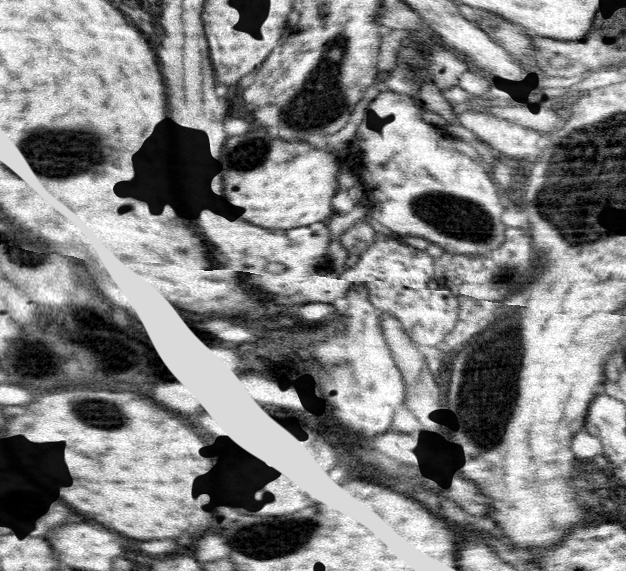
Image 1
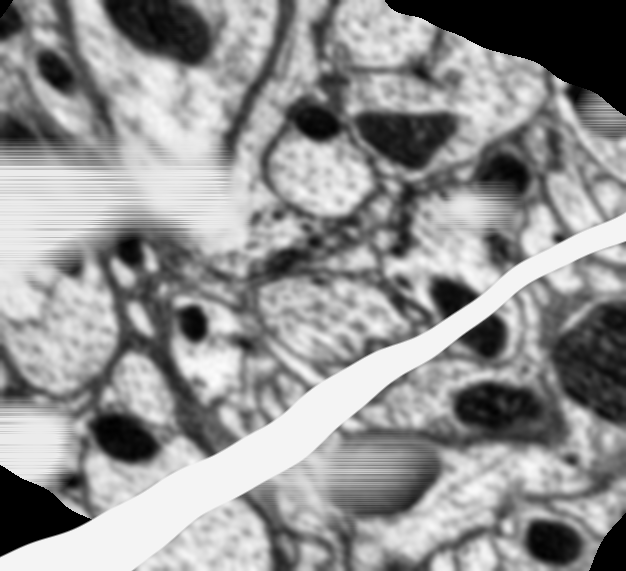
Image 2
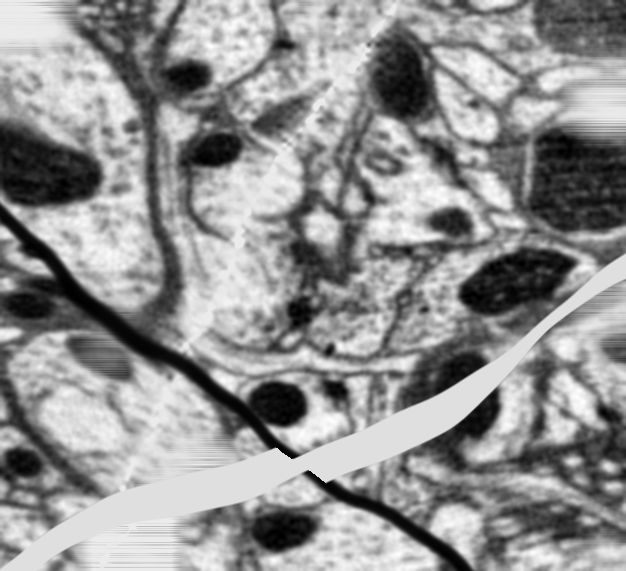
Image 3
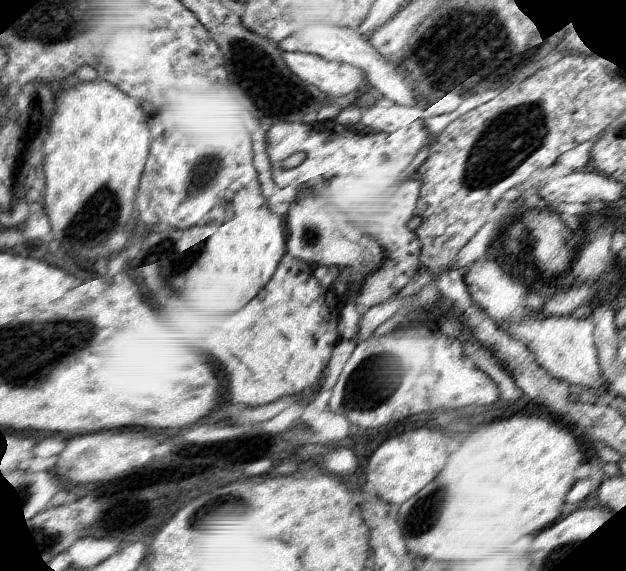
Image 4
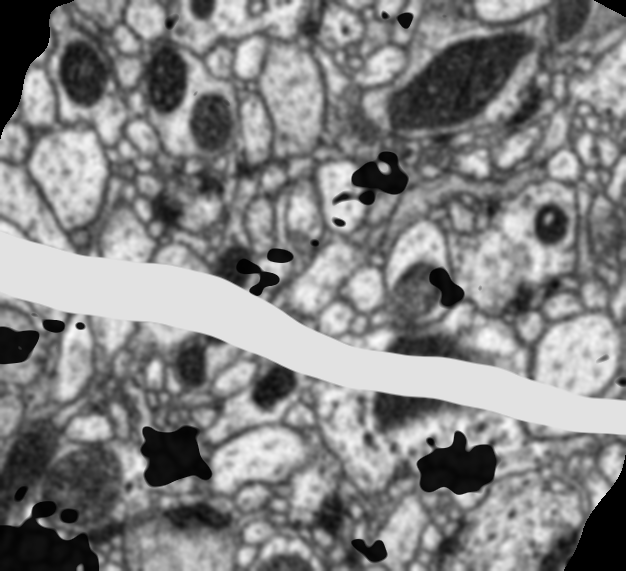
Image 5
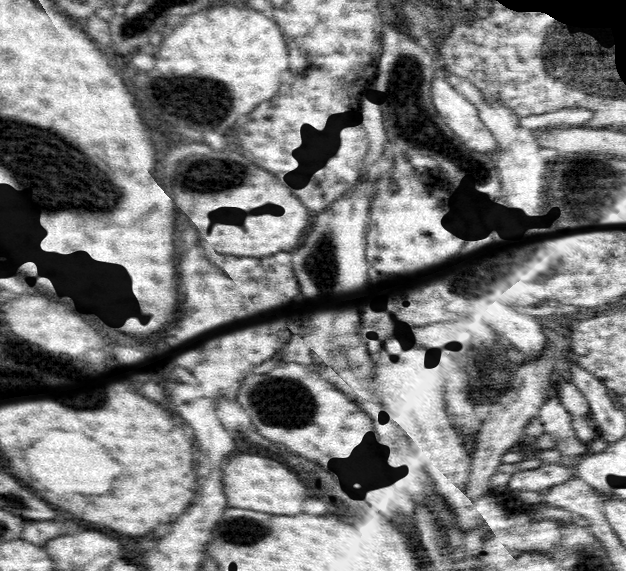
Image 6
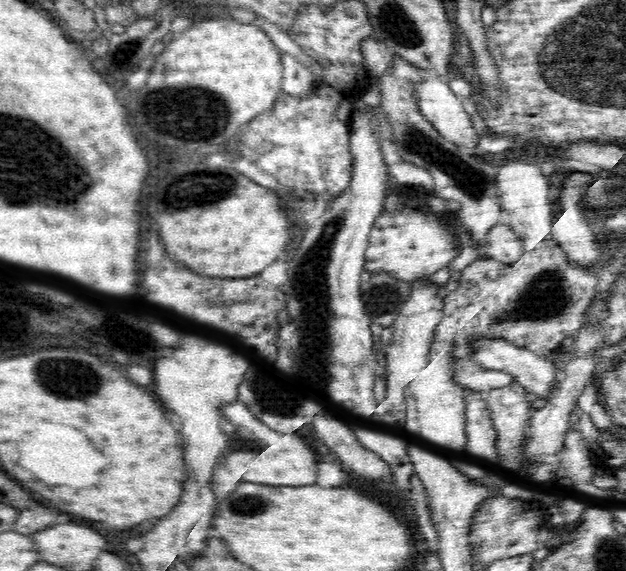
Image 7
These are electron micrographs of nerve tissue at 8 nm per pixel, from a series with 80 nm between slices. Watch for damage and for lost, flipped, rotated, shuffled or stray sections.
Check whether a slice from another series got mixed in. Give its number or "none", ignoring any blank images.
5

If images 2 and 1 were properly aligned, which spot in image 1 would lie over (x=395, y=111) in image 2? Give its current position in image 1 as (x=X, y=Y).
(x=297, y=85)

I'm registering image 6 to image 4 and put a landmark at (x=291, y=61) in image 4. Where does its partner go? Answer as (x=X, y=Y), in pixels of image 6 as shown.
(x=445, y=98)

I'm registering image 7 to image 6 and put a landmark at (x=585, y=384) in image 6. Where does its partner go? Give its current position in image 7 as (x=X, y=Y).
(x=603, y=429)

